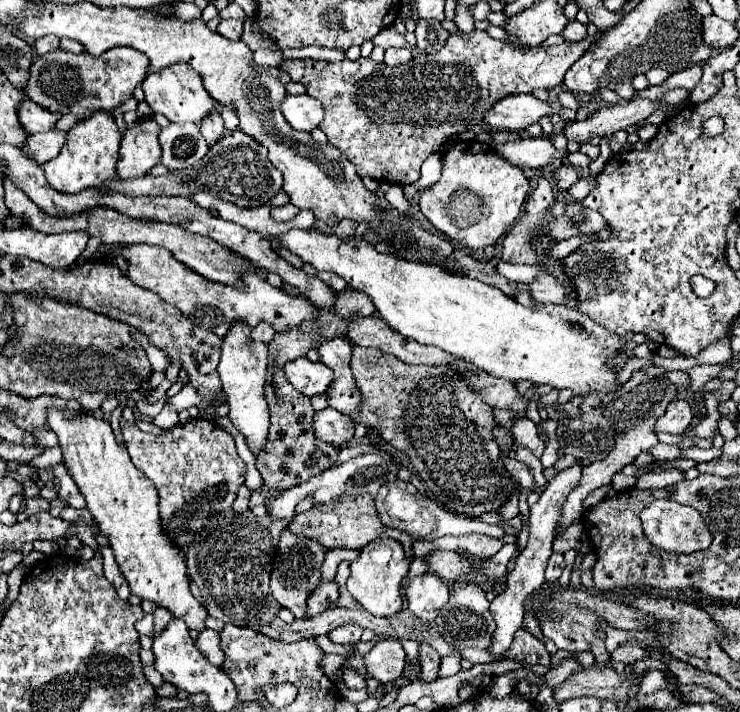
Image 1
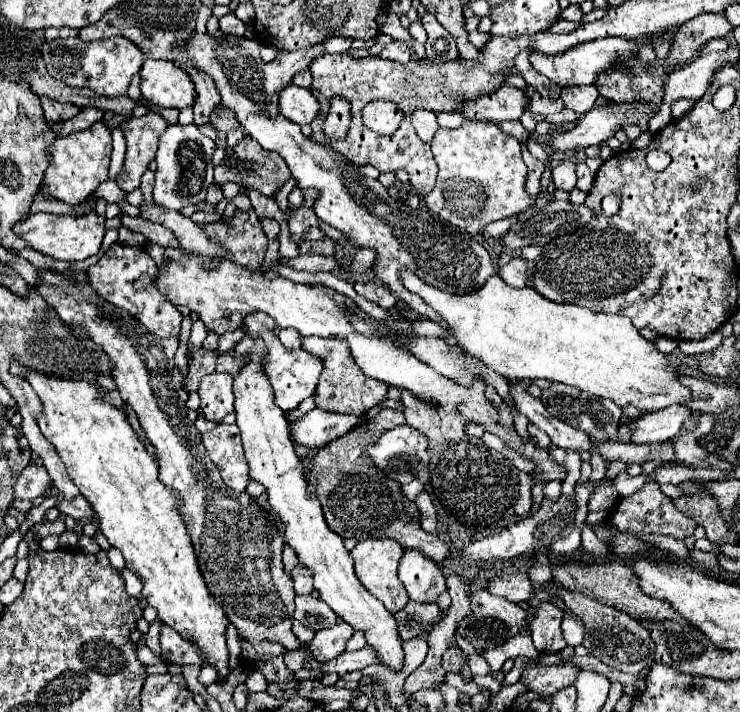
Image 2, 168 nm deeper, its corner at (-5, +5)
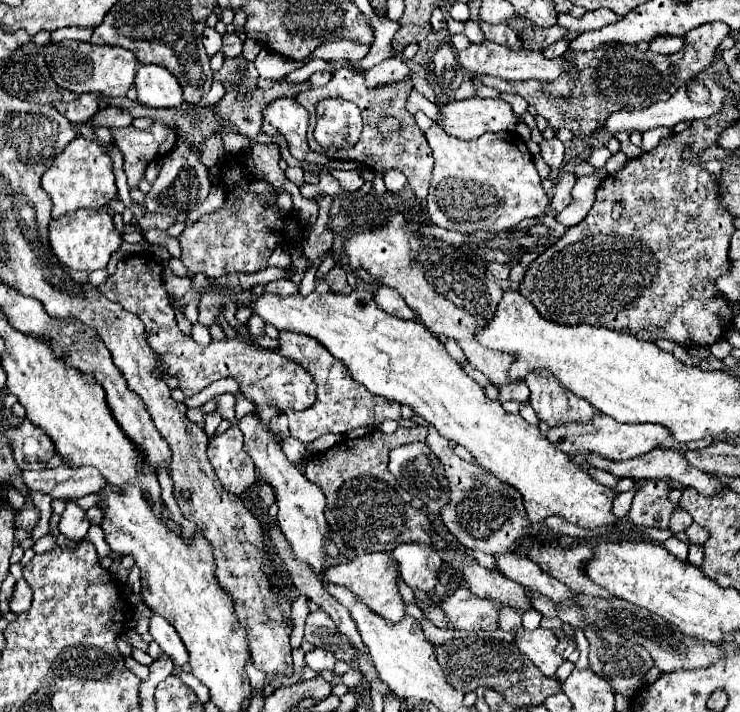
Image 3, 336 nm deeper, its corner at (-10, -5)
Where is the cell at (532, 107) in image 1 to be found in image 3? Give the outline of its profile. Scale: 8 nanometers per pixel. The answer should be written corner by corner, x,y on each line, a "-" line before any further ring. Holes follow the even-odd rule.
501,98
449,100
439,106
437,124
459,140
475,140
485,132
515,130
517,118

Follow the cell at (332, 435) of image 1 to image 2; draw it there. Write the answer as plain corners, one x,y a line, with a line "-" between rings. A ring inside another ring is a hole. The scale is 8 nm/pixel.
314,408
306,412
298,422
290,424
290,436
304,446
322,448
328,442
356,428
358,422
360,418
356,416
346,416
340,412
326,412
326,410

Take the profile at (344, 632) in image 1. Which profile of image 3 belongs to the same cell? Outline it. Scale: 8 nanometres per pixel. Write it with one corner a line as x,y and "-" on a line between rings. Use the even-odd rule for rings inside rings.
315,648
313,652
305,654
305,662
311,670
315,672
321,672
321,670
333,670
333,664
337,662
335,656
327,650
321,650
321,648

